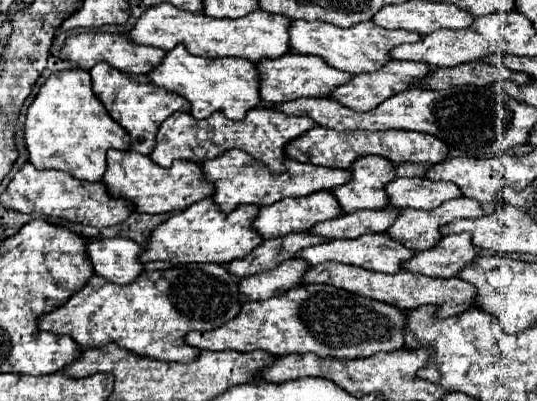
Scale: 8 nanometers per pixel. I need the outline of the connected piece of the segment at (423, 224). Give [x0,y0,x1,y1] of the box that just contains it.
[385,198,483,250]

